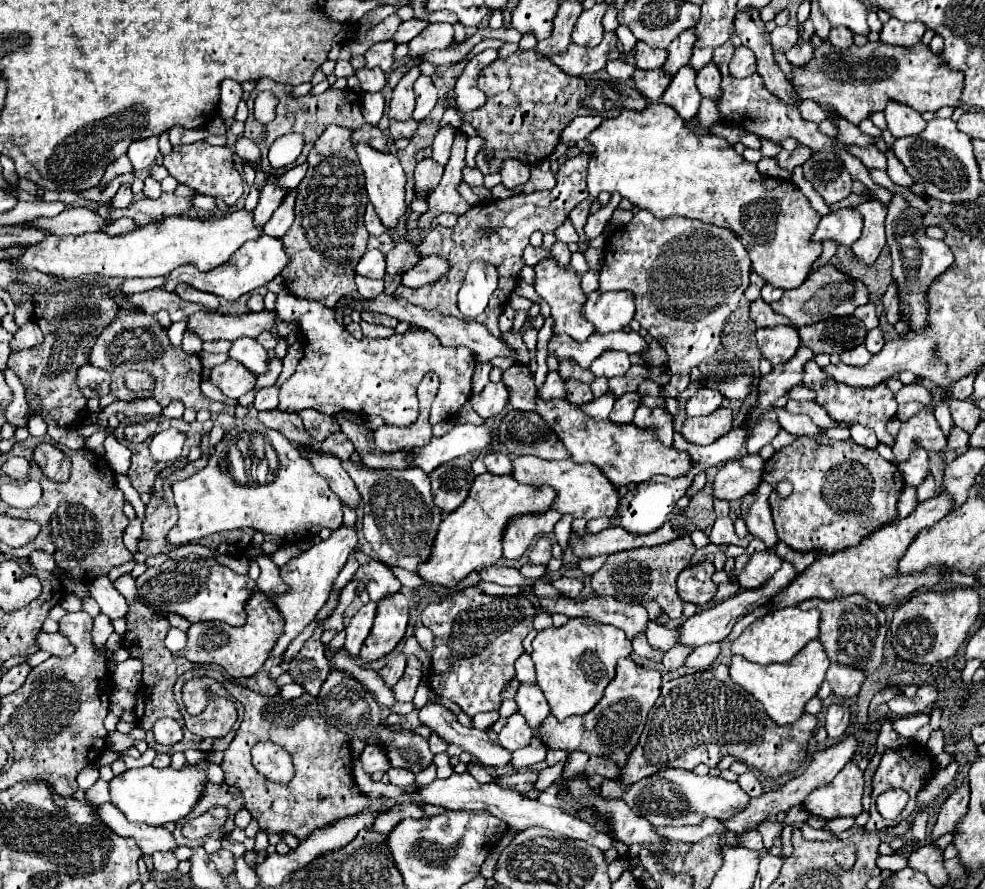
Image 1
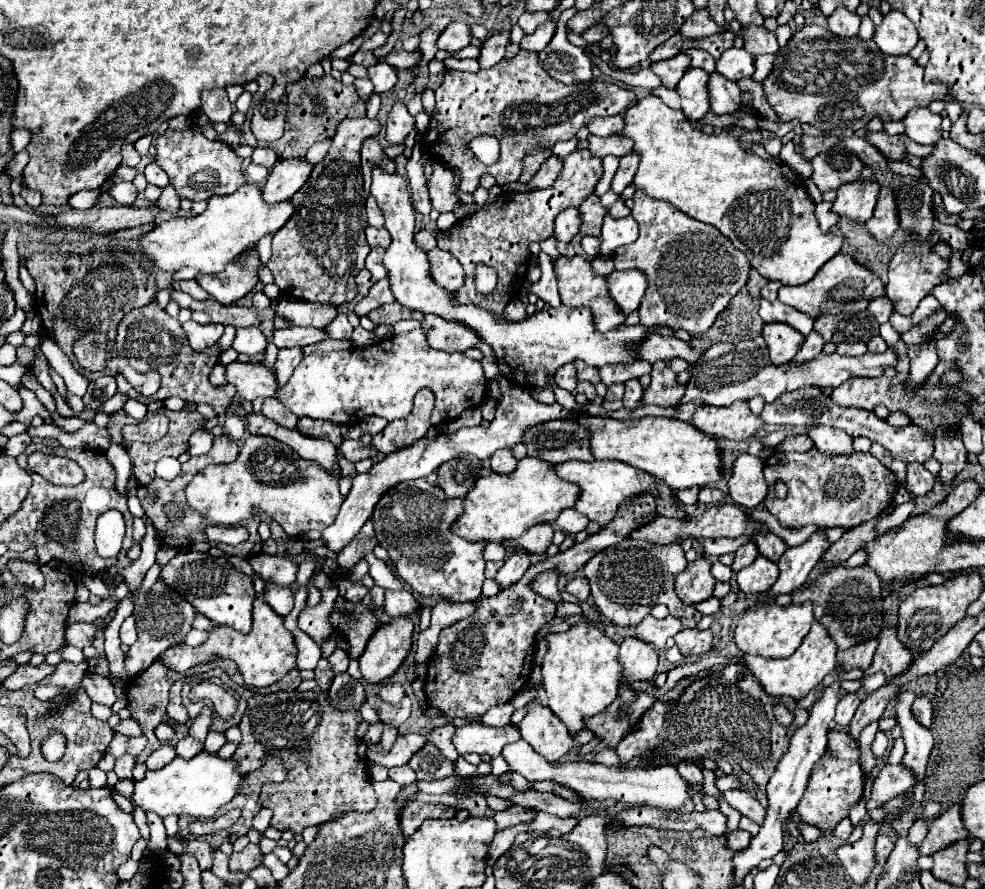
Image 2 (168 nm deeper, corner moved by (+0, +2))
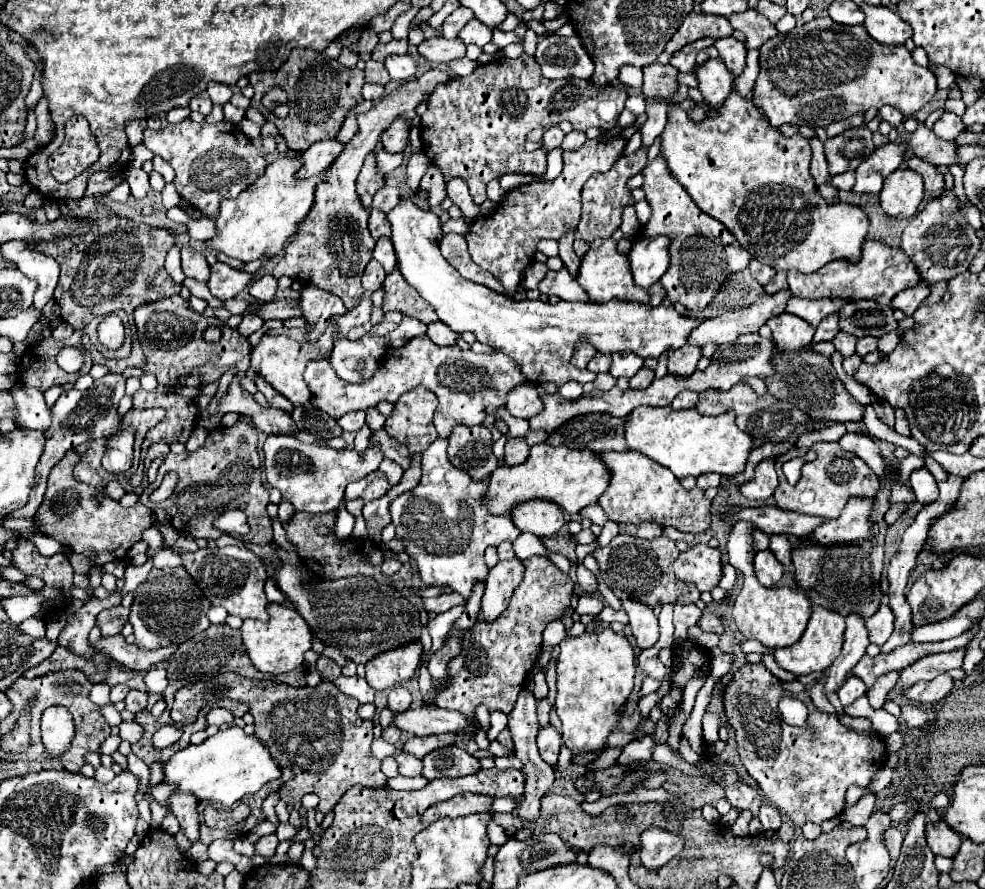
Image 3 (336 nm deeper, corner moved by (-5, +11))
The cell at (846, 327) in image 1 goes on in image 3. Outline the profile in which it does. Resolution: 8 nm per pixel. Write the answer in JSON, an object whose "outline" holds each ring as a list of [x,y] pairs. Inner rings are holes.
{"outline":[[[857,300],[841,308],[839,326],[843,332],[853,334],[857,338],[881,338],[883,334],[893,332],[899,324],[893,318],[893,310],[889,306],[877,304],[875,300]]]}

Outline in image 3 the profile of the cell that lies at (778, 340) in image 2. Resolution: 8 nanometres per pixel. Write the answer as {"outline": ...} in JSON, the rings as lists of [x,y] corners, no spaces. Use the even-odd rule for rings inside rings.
{"outline":[[[783,312],[767,322],[767,326],[773,332],[773,340],[779,350],[801,350],[807,348],[813,340],[815,328],[811,324],[805,324],[799,316],[793,316],[789,312]]]}

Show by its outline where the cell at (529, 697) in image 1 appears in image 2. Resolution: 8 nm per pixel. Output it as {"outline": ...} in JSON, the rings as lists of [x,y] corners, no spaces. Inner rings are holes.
{"outline":[[[538,697],[526,703],[526,717],[522,719],[520,733],[526,743],[530,743],[536,753],[540,753],[546,761],[554,763],[562,755],[566,755],[570,749],[578,749],[592,741],[592,733],[588,729],[582,729],[580,733],[568,733],[566,725],[556,719],[556,715],[546,707],[540,705]]]}

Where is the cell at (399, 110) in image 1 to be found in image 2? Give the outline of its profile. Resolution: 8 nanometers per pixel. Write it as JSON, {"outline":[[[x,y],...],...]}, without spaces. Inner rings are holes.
{"outline":[[[398,99],[388,115],[388,121],[386,121],[386,141],[390,145],[404,143],[404,139],[412,127],[414,127],[414,117],[408,113],[406,103]]]}

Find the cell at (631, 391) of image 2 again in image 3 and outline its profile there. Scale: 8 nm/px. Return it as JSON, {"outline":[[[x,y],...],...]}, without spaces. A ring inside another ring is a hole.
{"outline":[[[641,368],[629,382],[631,382],[631,388],[647,388],[651,384],[651,380],[655,378],[655,372],[649,370],[649,368]]]}

